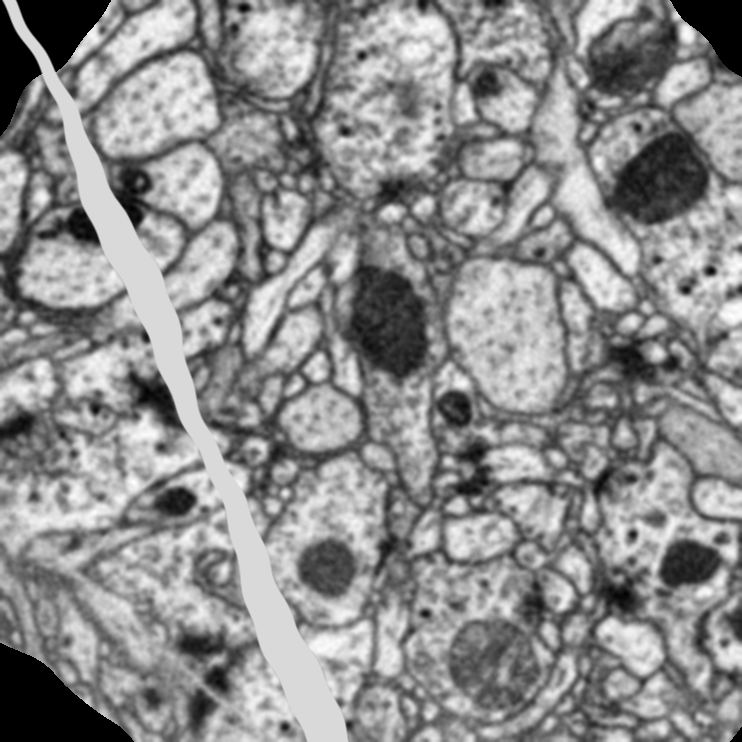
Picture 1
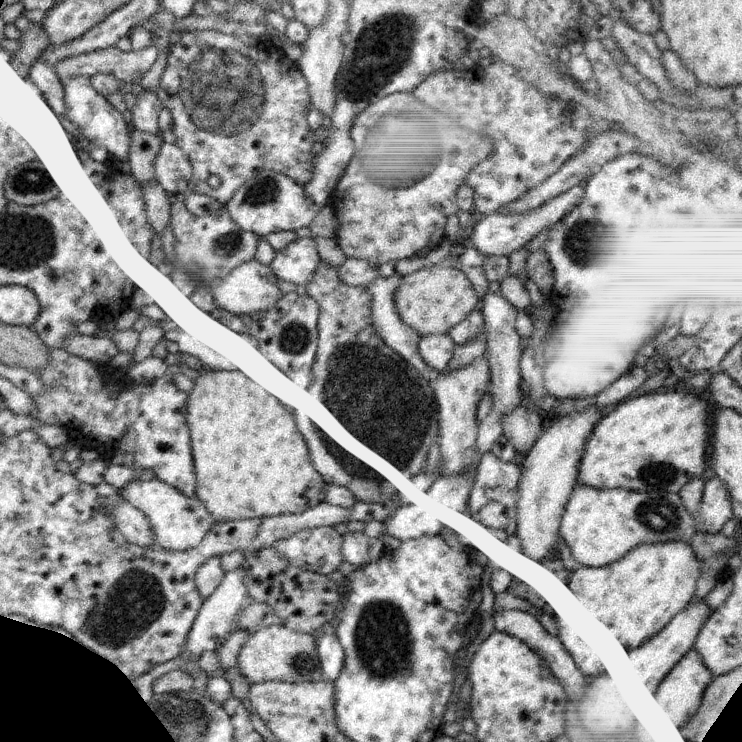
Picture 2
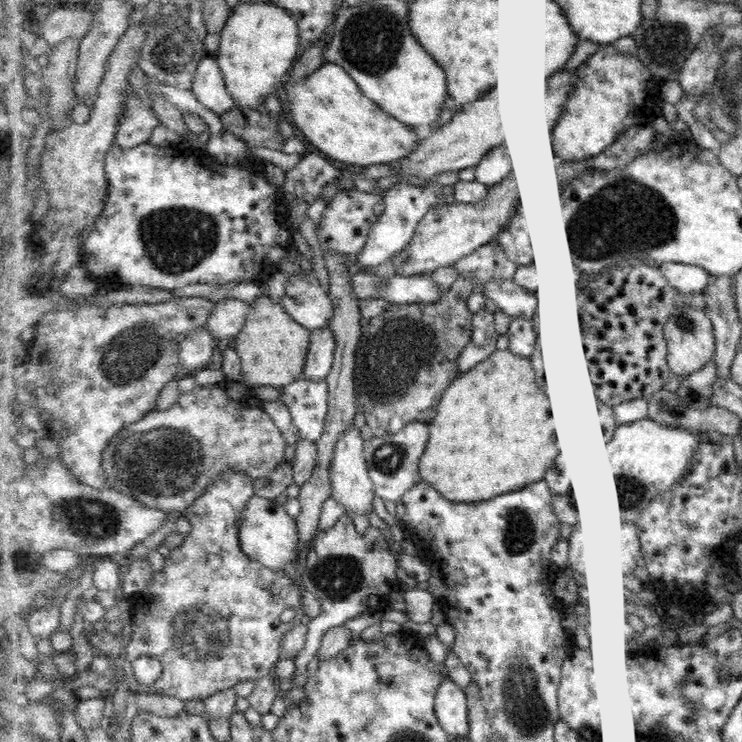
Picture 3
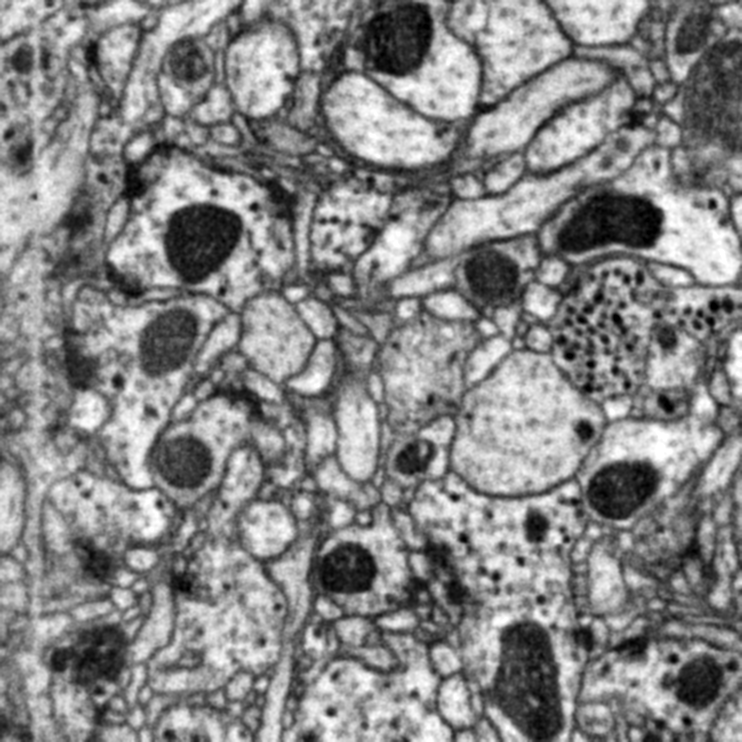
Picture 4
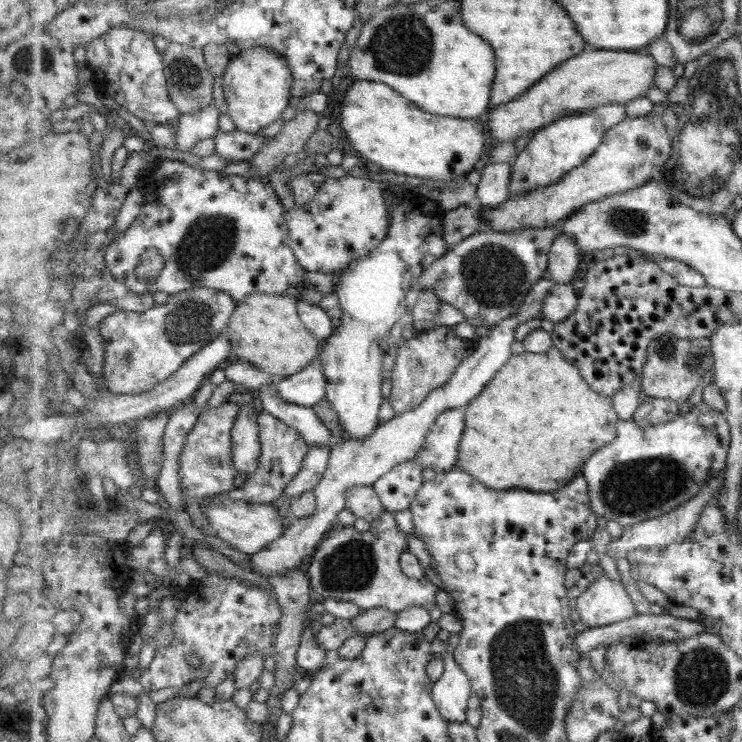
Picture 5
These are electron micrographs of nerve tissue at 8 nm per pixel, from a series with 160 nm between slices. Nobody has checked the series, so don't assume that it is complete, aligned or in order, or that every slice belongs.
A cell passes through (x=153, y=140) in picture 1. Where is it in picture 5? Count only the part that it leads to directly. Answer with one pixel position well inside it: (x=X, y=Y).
(x=544, y=35)

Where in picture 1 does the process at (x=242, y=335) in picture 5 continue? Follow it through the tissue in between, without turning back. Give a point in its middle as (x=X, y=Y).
(x=325, y=418)

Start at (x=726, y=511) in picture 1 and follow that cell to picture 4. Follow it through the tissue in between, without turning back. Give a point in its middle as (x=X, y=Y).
(x=455, y=695)

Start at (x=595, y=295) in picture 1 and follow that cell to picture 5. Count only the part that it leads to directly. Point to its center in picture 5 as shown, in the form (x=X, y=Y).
(x=649, y=471)

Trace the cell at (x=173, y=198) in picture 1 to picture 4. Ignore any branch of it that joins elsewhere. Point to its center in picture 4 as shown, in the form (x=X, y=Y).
(x=404, y=44)

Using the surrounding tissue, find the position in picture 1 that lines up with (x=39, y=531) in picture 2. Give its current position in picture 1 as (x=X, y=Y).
(x=728, y=273)

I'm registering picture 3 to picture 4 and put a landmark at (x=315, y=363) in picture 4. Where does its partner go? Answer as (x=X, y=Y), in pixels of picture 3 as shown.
(x=308, y=364)

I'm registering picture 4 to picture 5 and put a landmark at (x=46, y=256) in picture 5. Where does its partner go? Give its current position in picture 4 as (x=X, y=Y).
(x=46, y=256)

